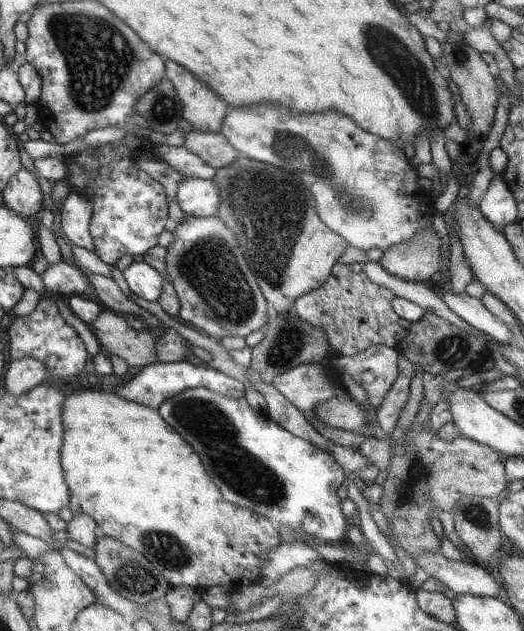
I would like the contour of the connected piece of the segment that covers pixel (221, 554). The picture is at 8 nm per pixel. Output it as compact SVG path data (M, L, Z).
M87 389L81 393L71 393L65 395L65 404L62 410L63 419L63 445L61 445L61 466L65 473L65 482L69 487L69 509L73 513L87 514L97 522L99 536L115 538L119 542L129 546L149 560L159 575L162 575L171 586L187 585L205 591L209 587L222 585L226 592L234 592L240 587L257 583L259 573L267 561L267 555L271 553L273 547L279 547L282 543L279 528L274 522L269 521L265 516L257 514L247 508L237 506L221 497L219 489L215 483L211 483L211 477L207 475L203 460L199 458L199 453L195 452L193 446L187 443L169 423L166 423L157 410L144 407L142 404L132 402L122 398L114 392L91 391Z

